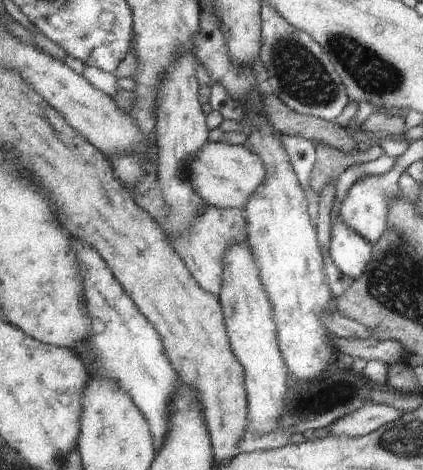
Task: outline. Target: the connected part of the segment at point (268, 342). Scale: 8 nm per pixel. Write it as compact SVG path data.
M247 236L241 242L231 242L223 254L223 284L217 300L223 310L229 344L245 370L247 426L259 436L269 436L275 430L279 432L279 420L281 412L285 412L285 396L291 382L279 350L273 304L269 304L269 296Z

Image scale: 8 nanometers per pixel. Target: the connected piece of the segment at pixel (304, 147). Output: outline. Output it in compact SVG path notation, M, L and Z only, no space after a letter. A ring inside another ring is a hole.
M277 134L277 140L281 144L281 148L285 150L289 164L293 168L293 174L299 182L299 188L305 196L305 206L307 206L307 214L309 220L313 222L313 226L317 226L317 208L319 208L319 194L311 190L309 186L309 176L315 164L315 146L311 140L299 138L299 136L287 136L287 134Z

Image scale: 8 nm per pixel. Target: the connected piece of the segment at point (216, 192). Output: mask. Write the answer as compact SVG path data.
M207 142L205 148L197 154L197 158L189 160L187 174L191 176L191 184L199 192L199 196L207 202L209 208L245 208L249 196L257 190L257 186L265 180L267 170L261 158L243 148L243 146L229 146L229 144L211 144Z

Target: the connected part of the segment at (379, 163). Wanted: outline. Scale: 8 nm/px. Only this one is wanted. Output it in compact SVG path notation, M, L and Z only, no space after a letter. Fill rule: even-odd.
M381 156L373 162L363 162L363 164L353 164L349 168L345 168L339 178L337 178L337 188L335 188L335 200L333 204L341 204L341 200L345 198L347 190L357 182L361 180L363 176L383 176L387 174L395 164L399 162L399 158L389 158L389 156Z

